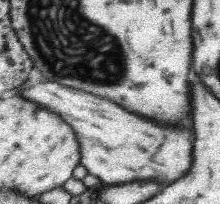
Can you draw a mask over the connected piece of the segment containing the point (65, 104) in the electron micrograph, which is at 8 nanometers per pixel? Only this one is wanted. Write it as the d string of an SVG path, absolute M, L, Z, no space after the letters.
M54 81L24 85L19 93L28 97L30 101L36 101L42 107L52 109L54 113L60 113L64 121L72 121L76 135L80 137L80 145L84 145L82 165L86 165L92 175L100 177L101 182L115 185L136 181L142 177L156 177L172 183L192 167L194 143L190 129L162 127L158 123L152 123L144 117L138 117L122 109L110 99L80 89L70 89Z

